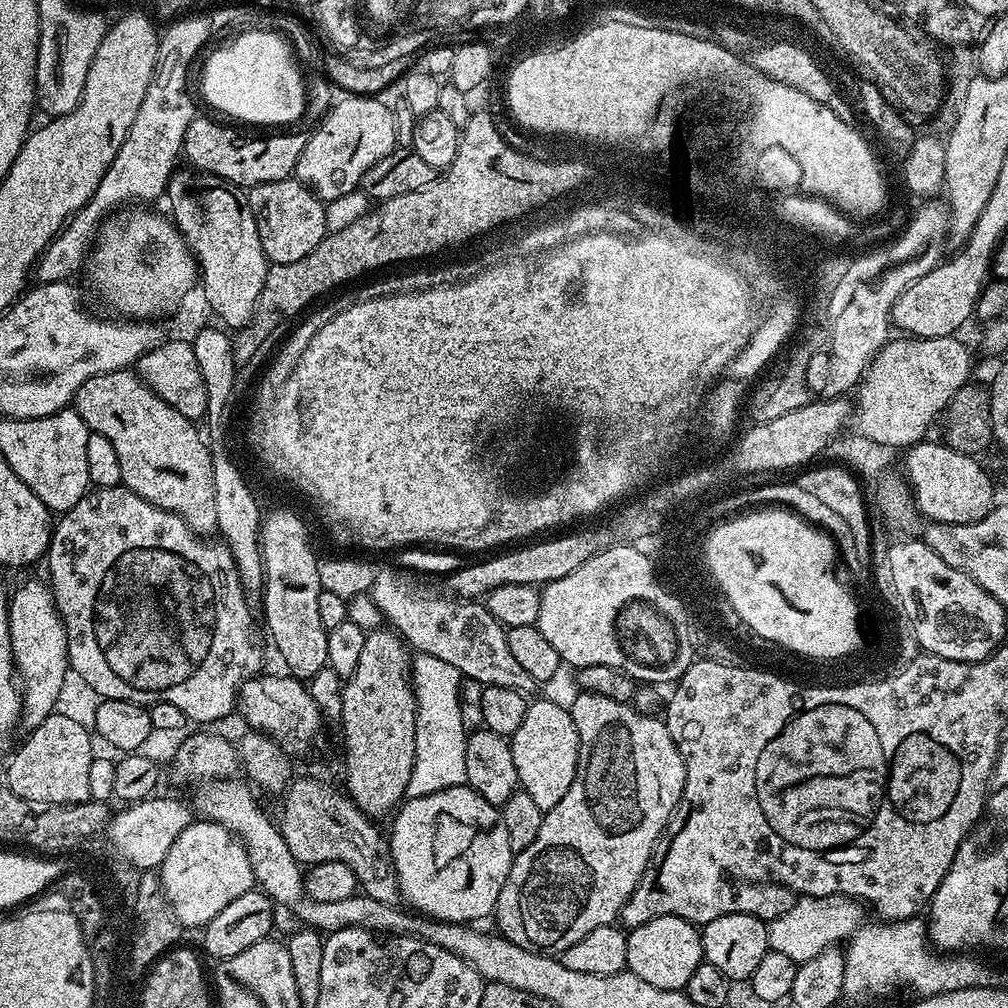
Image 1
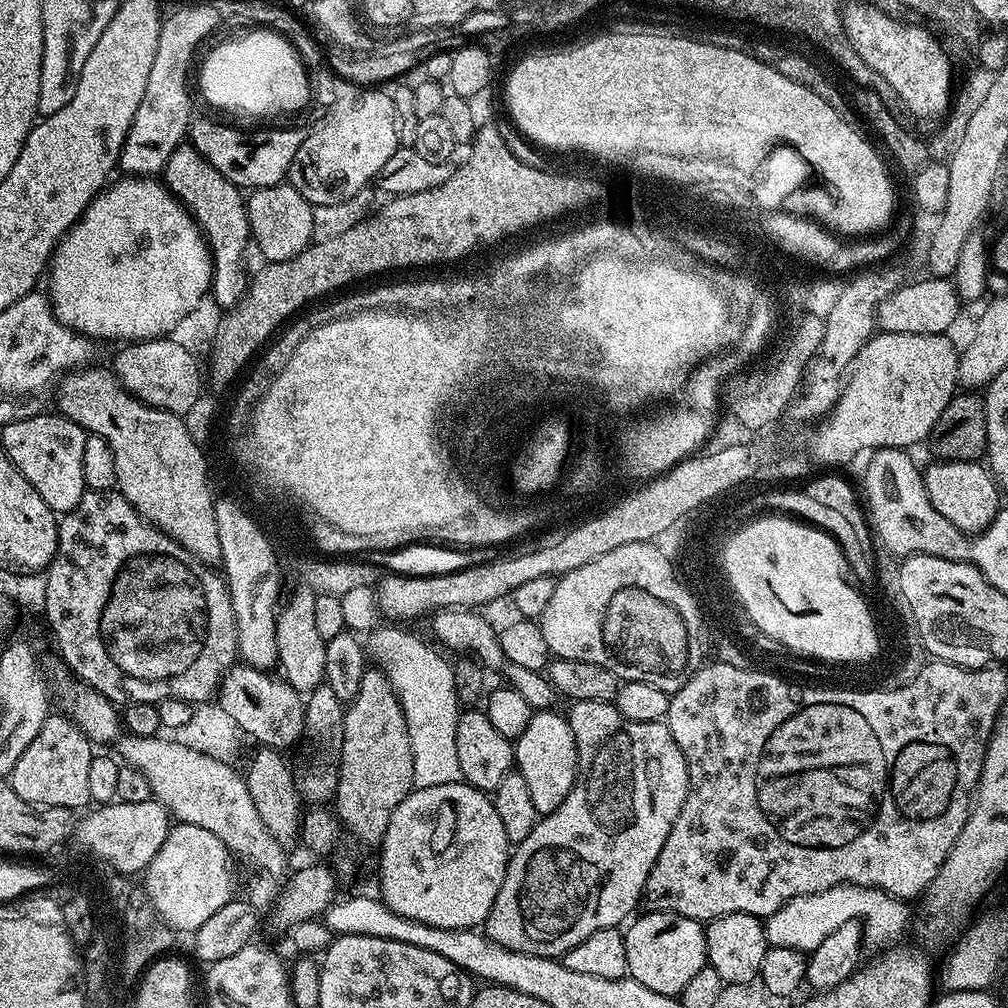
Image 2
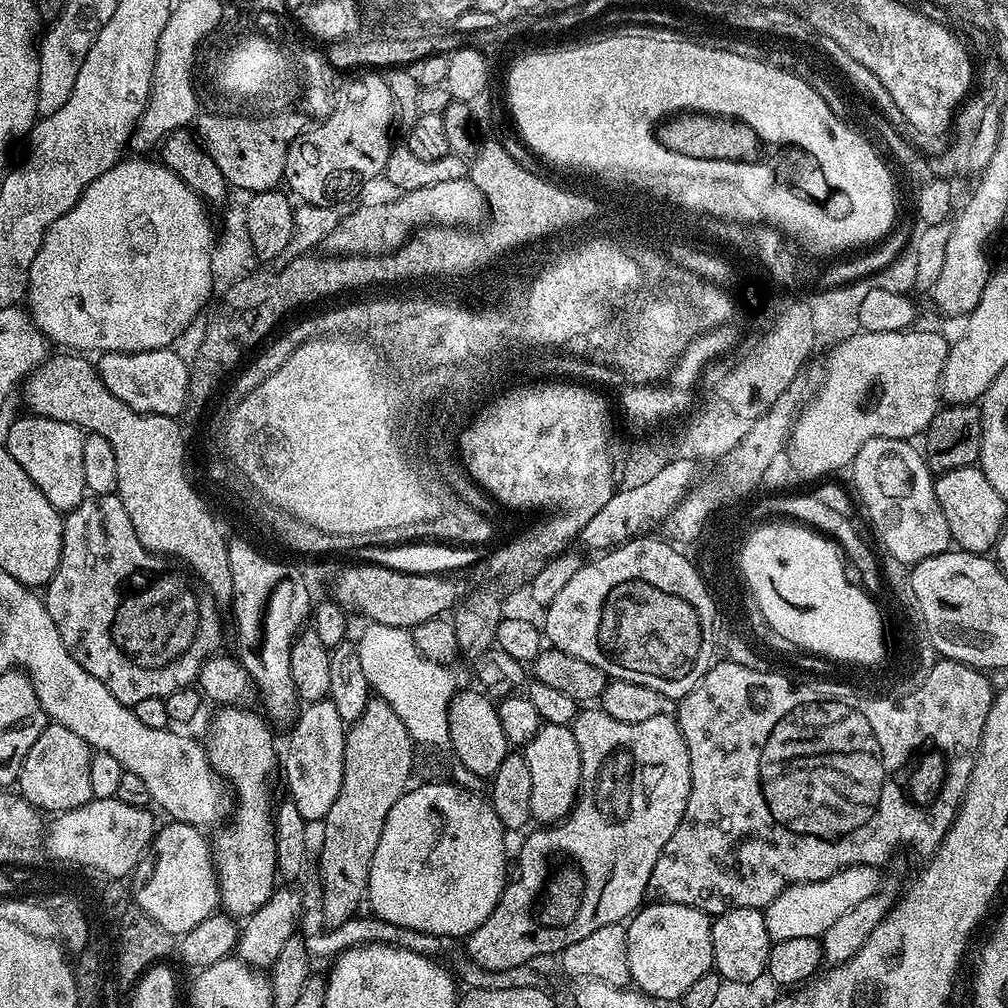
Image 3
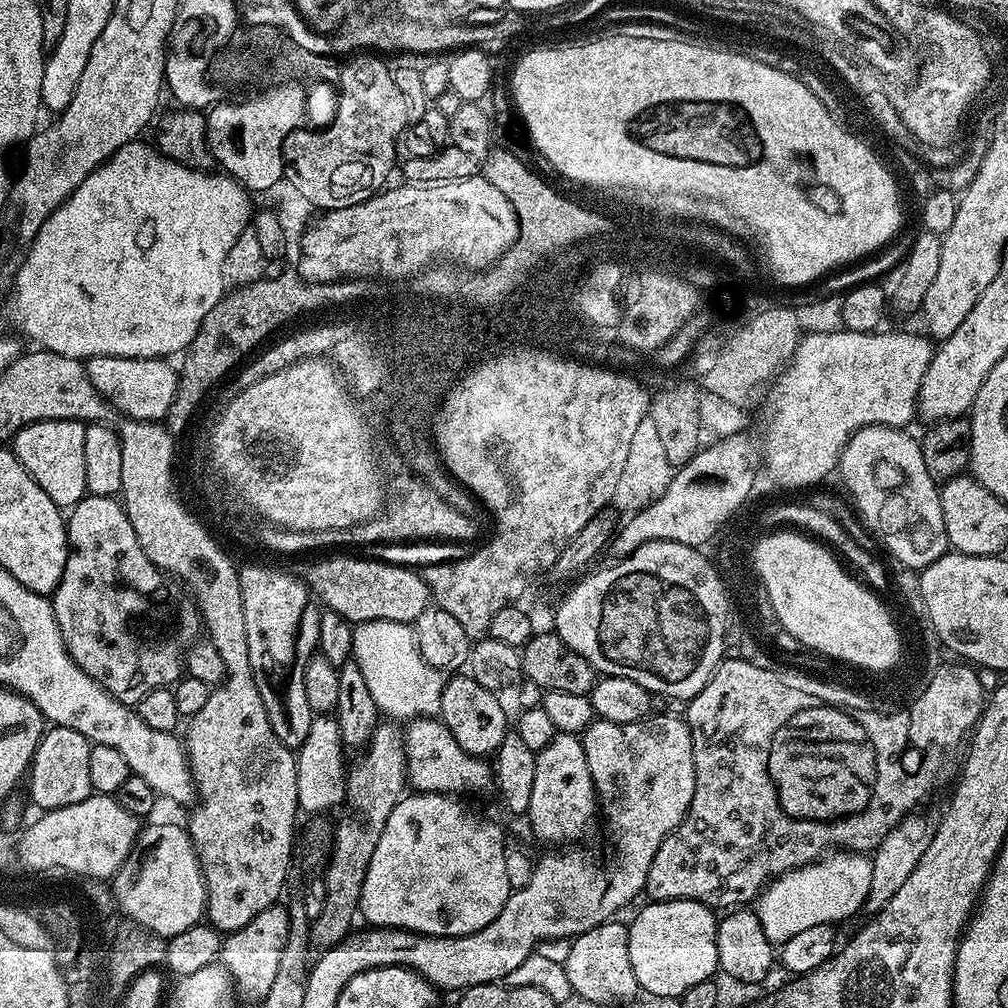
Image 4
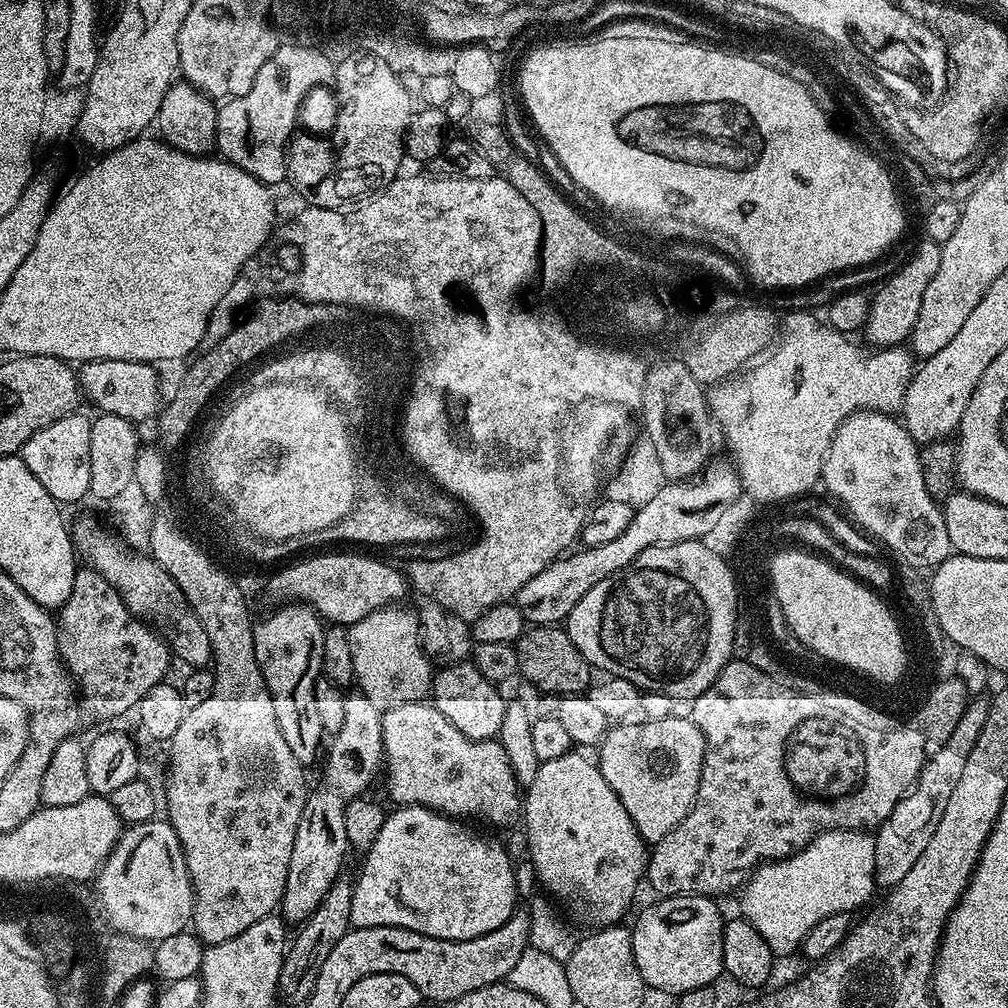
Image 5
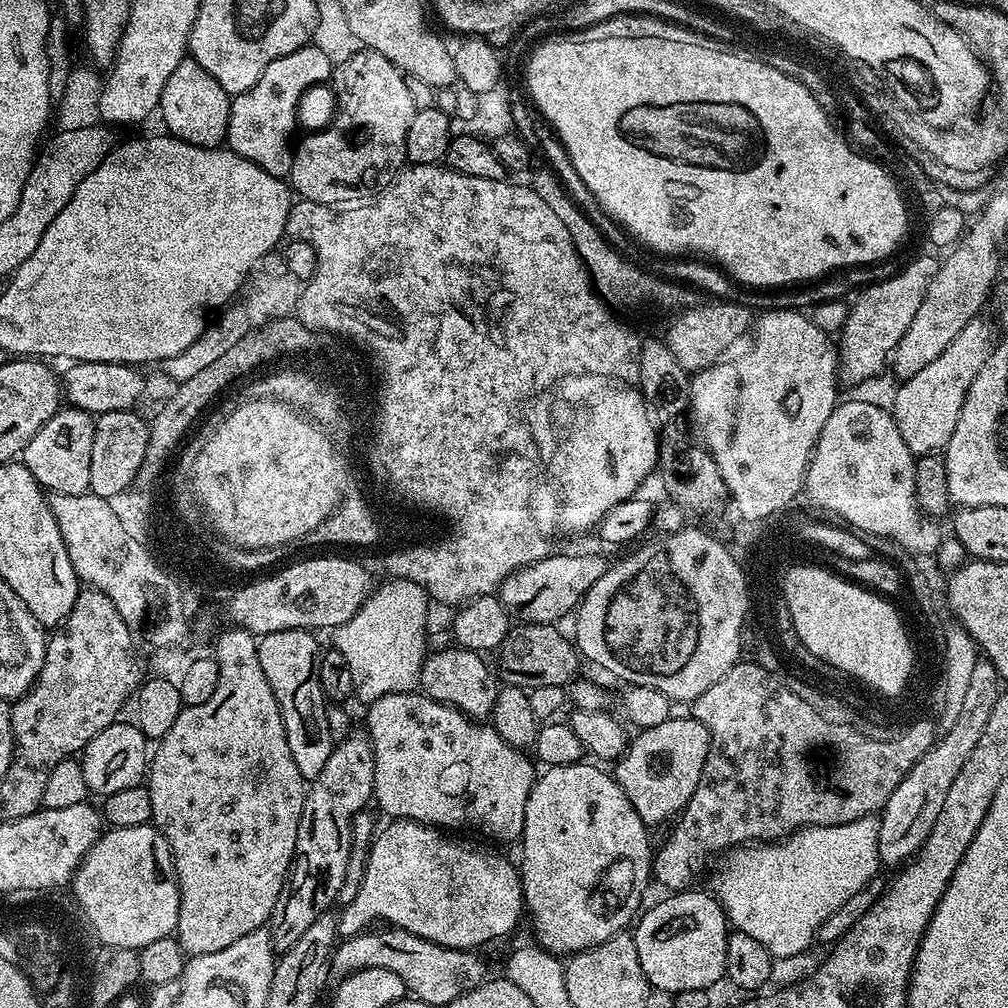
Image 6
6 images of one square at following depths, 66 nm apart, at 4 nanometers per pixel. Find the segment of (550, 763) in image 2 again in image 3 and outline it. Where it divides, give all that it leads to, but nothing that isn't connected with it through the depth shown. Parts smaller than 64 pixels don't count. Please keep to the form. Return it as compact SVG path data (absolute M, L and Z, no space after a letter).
M541 723L535 738L529 744L523 745L522 755L526 758L526 766L530 766L532 820L544 826L551 826L563 820L576 805L582 774L578 742L574 742L571 727L566 724Z

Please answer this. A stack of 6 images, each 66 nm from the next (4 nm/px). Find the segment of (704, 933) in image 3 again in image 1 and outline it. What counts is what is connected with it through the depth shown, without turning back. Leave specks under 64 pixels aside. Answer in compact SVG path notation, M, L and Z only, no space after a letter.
M659 916L627 933L627 971L632 972L642 982L658 986L658 990L679 992L687 989L690 974L698 970L704 960L704 951L697 925L677 916Z

